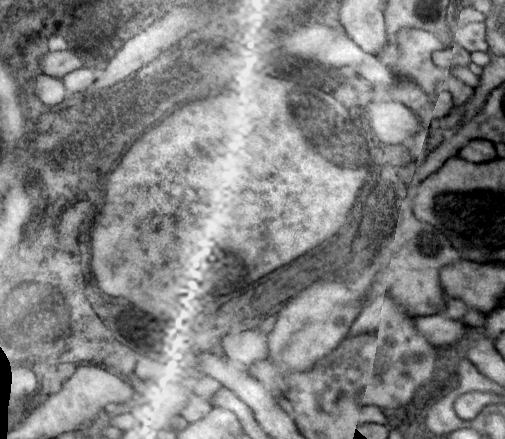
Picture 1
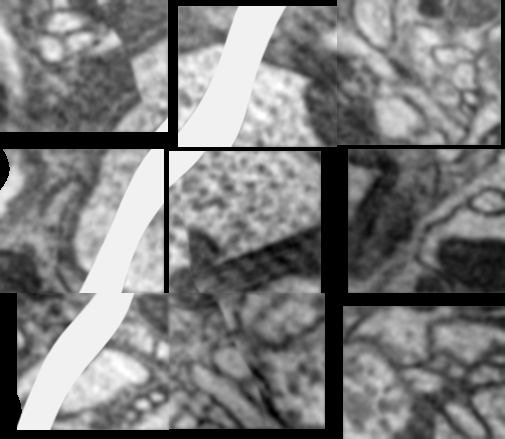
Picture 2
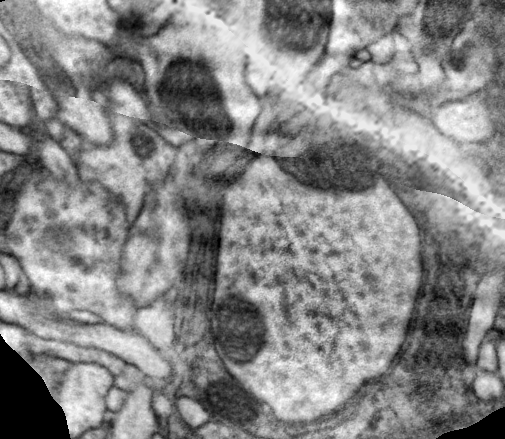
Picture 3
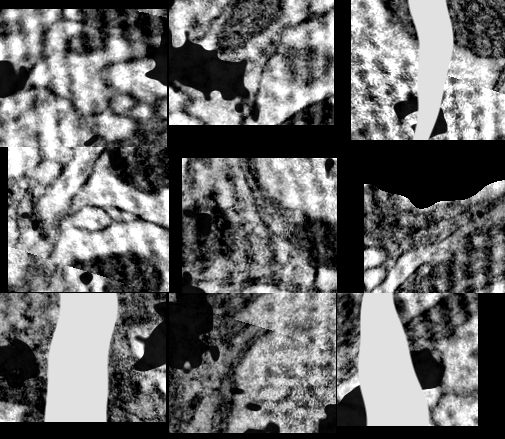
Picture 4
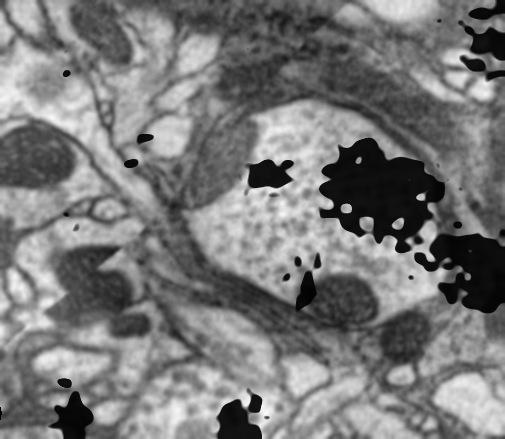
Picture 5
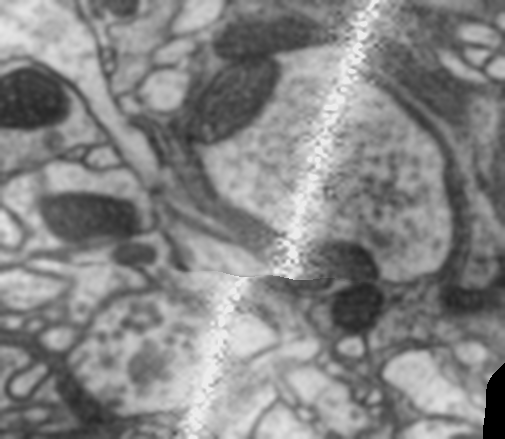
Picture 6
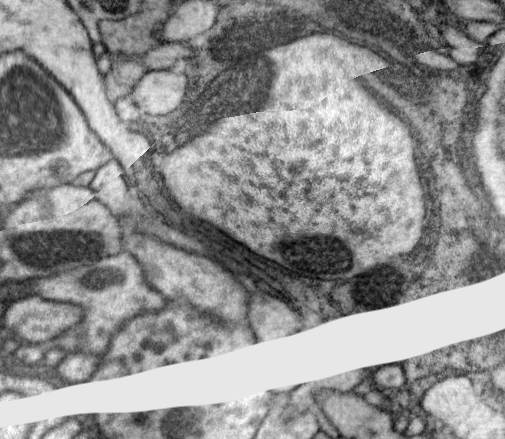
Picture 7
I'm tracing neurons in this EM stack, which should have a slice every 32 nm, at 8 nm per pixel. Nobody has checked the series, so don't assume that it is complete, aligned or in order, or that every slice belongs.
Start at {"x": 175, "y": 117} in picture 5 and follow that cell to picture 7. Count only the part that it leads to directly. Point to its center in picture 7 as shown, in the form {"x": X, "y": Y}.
{"x": 159, "y": 92}

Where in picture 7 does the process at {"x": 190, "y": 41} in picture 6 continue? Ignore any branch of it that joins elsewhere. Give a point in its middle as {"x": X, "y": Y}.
{"x": 163, "y": 57}

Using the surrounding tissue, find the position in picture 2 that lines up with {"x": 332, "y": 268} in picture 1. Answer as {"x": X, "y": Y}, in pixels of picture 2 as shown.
{"x": 306, "y": 262}

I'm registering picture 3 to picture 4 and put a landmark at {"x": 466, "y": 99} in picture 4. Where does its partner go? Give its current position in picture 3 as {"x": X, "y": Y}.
{"x": 273, "y": 227}

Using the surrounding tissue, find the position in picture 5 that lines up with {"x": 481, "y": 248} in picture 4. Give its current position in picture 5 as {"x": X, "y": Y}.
{"x": 340, "y": 65}

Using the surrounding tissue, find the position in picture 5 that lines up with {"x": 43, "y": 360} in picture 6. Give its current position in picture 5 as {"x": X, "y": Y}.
{"x": 90, "y": 436}

